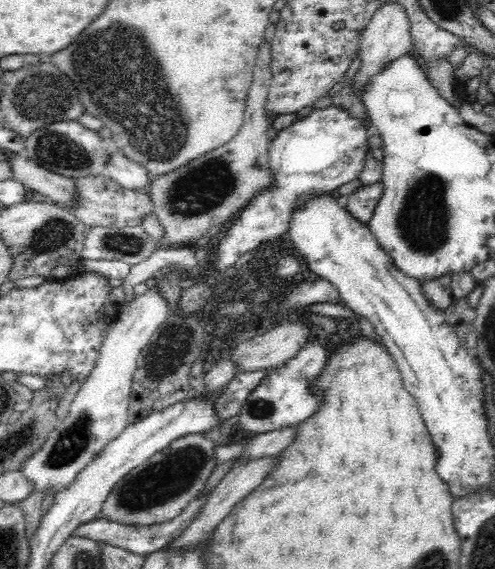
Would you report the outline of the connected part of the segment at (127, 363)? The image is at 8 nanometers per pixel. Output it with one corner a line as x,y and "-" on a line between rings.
151,284
143,295
119,305
110,333
104,337
98,351
96,367
90,371
88,379
81,384
80,391
70,403
66,419
63,419
46,438
39,451
35,452
20,469
21,473
35,484
34,493
47,491
53,497
74,483
78,473
102,453
110,440
116,439
128,425
127,413
133,384
132,378
137,368
137,359
142,348
147,347
153,333
171,312
166,298

